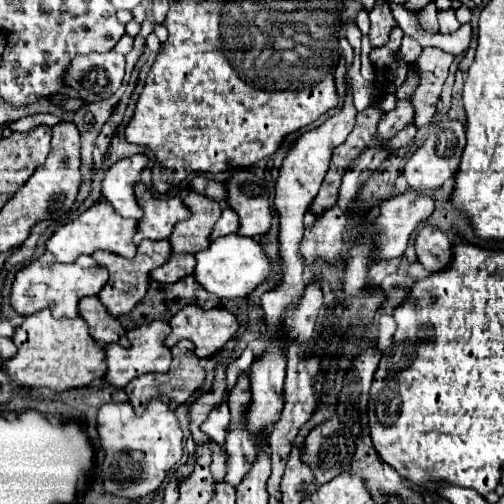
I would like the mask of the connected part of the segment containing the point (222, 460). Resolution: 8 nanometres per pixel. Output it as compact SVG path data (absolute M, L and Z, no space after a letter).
M214 450L214 478L218 478L218 480L224 478L226 460L228 460L228 454L224 450Z

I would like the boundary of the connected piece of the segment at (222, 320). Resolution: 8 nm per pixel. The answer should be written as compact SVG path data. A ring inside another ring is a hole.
M186 306L170 320L170 326L172 332L166 338L166 346L174 346L180 340L192 340L198 358L212 358L236 336L240 320L226 308L204 310Z

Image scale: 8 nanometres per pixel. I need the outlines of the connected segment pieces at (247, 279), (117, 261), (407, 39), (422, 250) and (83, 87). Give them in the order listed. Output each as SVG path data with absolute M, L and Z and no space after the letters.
M228 234L222 238L212 240L208 250L202 250L196 254L196 278L198 282L210 292L218 294L220 298L244 298L252 290L256 290L262 282L268 282L274 276L274 270L270 266L270 258L264 250L264 246L252 238L240 236L240 234Z
M162 240L162 242L142 242L138 246L138 252L136 252L136 258L132 260L126 260L126 258L120 258L118 254L112 254L112 252L106 252L106 268L110 270L110 282L106 284L106 290L102 290L100 300L102 304L106 306L106 310L112 314L112 316L122 316L122 314L130 314L134 310L136 304L142 302L142 298L146 296L146 290L150 286L150 272L158 266L164 266L168 260L170 260L170 254L172 254L172 246L168 240Z
M404 35L400 49L398 50L398 58L406 63L415 61L422 52L422 47L416 40L410 36Z
M424 226L416 238L418 262L428 272L440 272L452 262L452 236L440 232L436 226Z
M114 50L106 54L88 54L74 58L74 66L66 72L66 82L84 102L100 102L116 94L122 86L124 66L124 56Z

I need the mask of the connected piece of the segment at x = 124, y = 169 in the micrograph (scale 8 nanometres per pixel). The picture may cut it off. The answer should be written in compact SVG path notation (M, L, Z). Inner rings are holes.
M136 154L132 158L124 158L116 162L110 170L106 170L102 182L102 196L114 206L120 216L126 218L142 218L142 208L134 196L134 184L140 180L140 172L148 166L148 156Z

